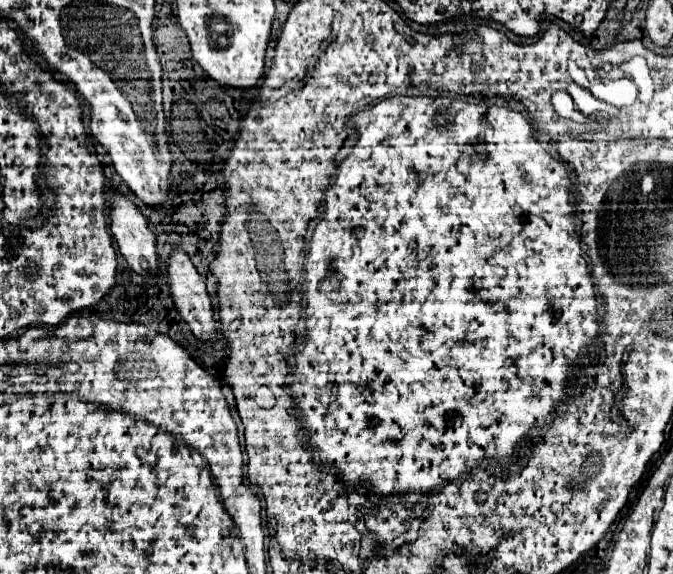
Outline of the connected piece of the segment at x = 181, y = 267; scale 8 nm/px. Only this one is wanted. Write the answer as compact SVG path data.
M175 250L169 256L169 266L167 266L167 278L169 278L169 286L171 286L171 296L173 302L181 314L181 318L189 324L191 332L201 340L201 342L213 342L217 336L217 322L213 318L213 306L211 306L211 298L205 290L205 282L203 278L197 274L195 266L191 264L191 260L187 258L185 252Z

